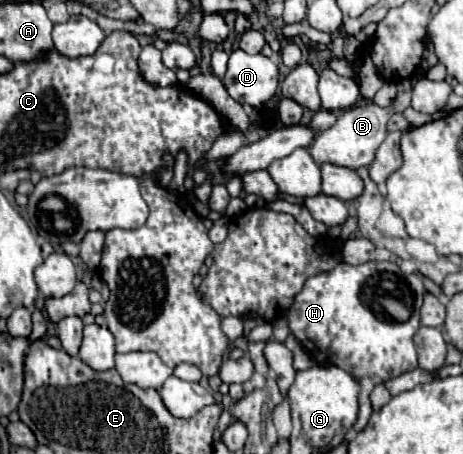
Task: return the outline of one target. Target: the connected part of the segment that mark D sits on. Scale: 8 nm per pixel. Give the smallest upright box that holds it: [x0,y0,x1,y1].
[223,50,279,108]

